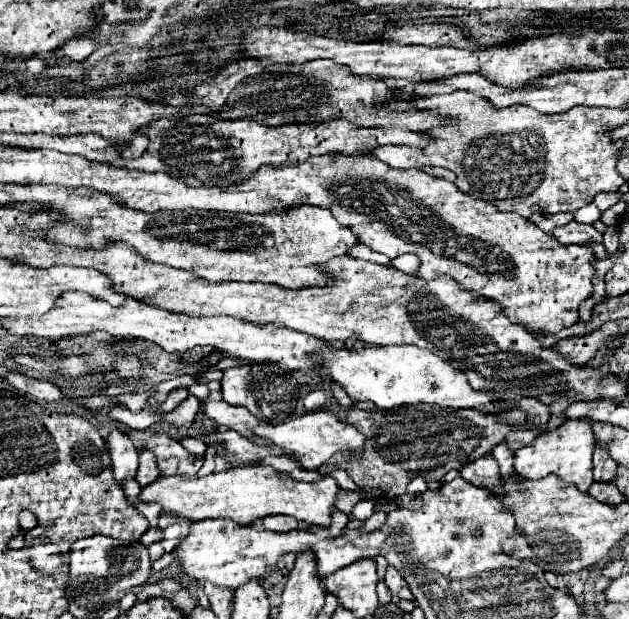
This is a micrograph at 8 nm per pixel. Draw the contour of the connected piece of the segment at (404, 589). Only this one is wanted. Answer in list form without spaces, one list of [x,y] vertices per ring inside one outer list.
[[[388,568],[388,570],[386,570],[384,584],[386,584],[386,588],[390,590],[392,596],[398,596],[398,598],[402,598],[402,600],[412,600],[412,602],[414,602],[414,596],[412,596],[408,584],[402,580],[402,576],[398,576],[398,572],[396,572],[394,568]]]

